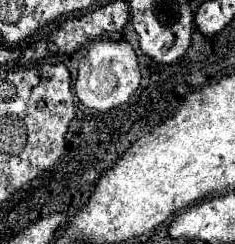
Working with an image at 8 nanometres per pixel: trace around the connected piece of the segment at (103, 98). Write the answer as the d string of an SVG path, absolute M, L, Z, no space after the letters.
M94 41L88 45L86 57L78 65L78 76L74 83L75 94L88 108L110 111L124 105L140 85L140 67L136 53L128 41Z

